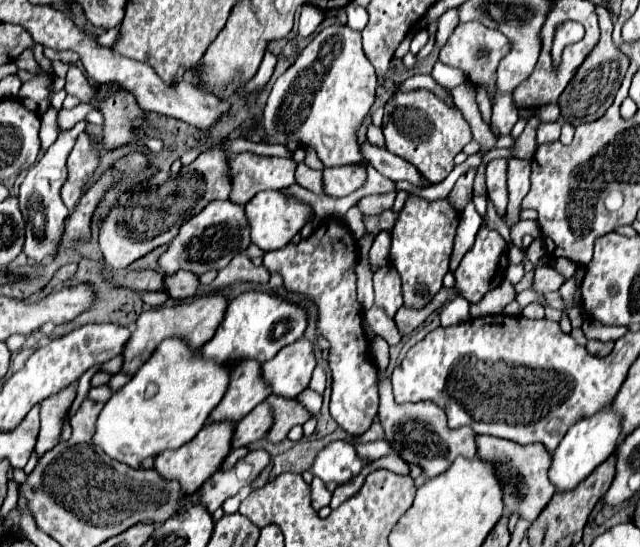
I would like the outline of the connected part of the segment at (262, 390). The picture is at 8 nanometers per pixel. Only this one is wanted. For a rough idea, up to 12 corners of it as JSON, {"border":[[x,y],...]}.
{"border":[[243,359],[209,421],[241,421],[269,395],[261,363]]}

